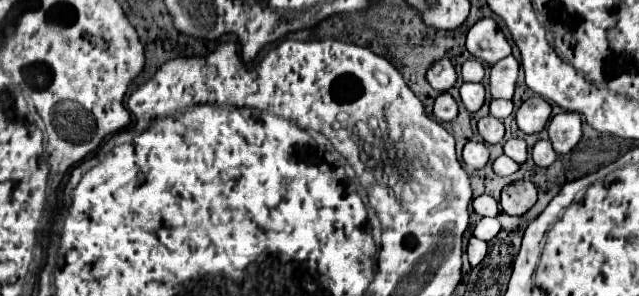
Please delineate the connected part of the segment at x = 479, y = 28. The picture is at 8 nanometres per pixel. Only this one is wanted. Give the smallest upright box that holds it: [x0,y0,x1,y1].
[465,18,511,66]

